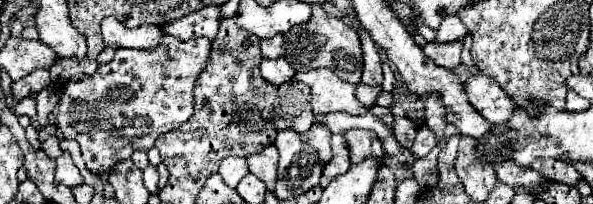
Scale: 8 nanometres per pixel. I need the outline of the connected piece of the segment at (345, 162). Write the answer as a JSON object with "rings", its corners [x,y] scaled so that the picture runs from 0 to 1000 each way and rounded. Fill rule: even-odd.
{"rings":[[[577,657],[560,667],[560,784],[546,814],[540,912],[550,922],[570,853],[580,853],[590,824],[590,765],[583,745],[583,696],[577,696]]]}

